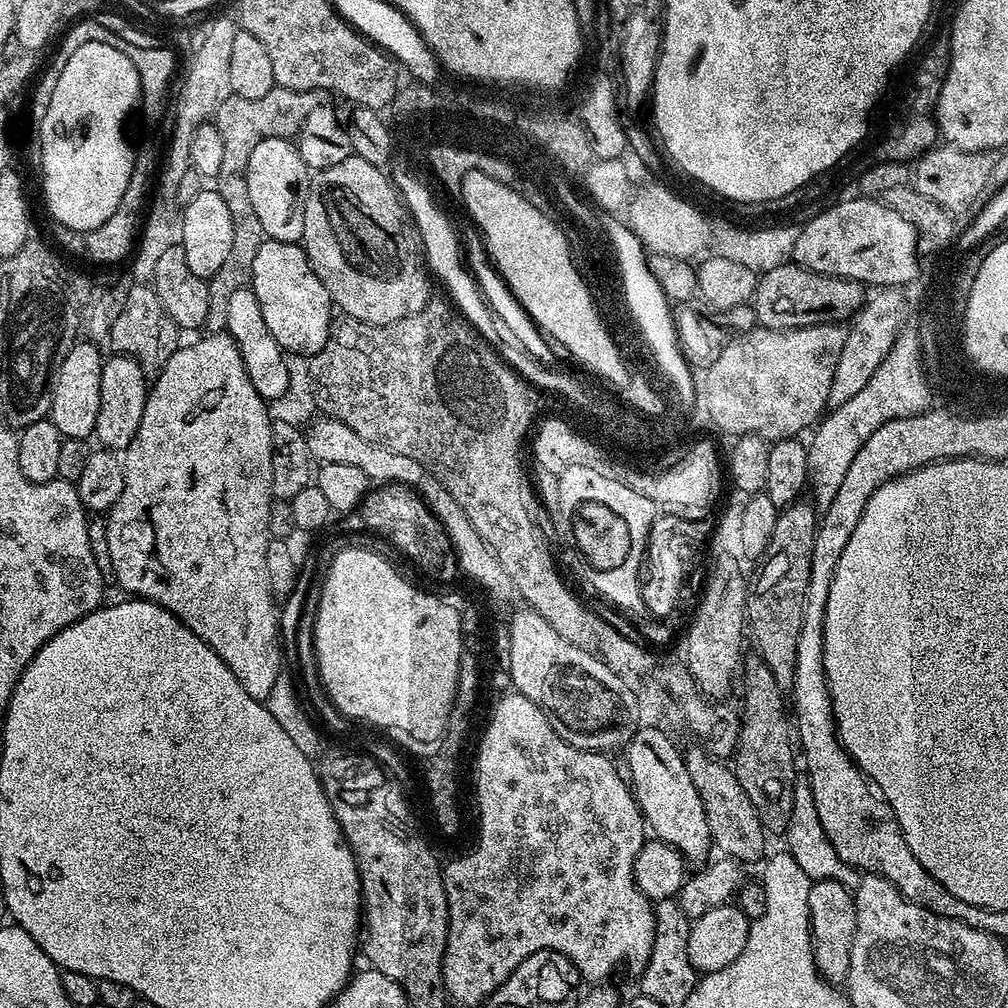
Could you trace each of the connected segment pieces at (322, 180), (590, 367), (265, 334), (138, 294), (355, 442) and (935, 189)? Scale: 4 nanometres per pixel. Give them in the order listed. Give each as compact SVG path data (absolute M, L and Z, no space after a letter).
M355 154L347 156L342 162L338 162L338 166L321 168L309 179L306 210L304 211L304 238L302 247L308 256L308 261L314 270L314 274L318 274L322 286L326 286L333 305L339 311L341 308L344 311L341 313L349 320L361 320L367 324L398 322L398 318L406 318L410 314L418 314L418 310L422 310L422 306L426 306L428 301L433 299L433 281L430 279L430 269L424 255L422 234L418 230L416 220L413 218L412 213L409 212L408 205L405 204L403 196L397 191L397 185L390 179L389 173L378 167L376 163L371 164L370 162L366 162L366 158L362 158L361 156Z
M464 176L462 194L467 215L483 237L491 263L542 333L560 343L581 369L606 375L610 382L624 380L624 368L616 364L616 352L608 344L608 335L592 316L588 292L569 268L560 232L540 212L532 212L520 196L512 196L508 188L500 188L500 184L484 180L484 176Z
M251 287L234 290L231 295L226 309L226 331L238 346L246 374L262 399L271 402L289 395L288 364L284 361L286 353L278 346L278 342L274 342L274 334L270 334L266 322L262 322L262 306L258 306L258 298Z
M133 283L130 294L126 294L126 302L118 310L118 318L114 318L114 326L110 326L107 343L112 344L111 351L122 356L132 356L142 366L145 376L155 378L164 369L166 362L181 347L181 329L166 314L156 289L151 283Z
M319 418L306 428L308 437L308 452L313 461L320 464L330 462L343 462L345 466L358 466L362 474L366 474L369 481L381 484L407 484L410 488L418 487L420 484L437 484L438 478L422 466L422 462L414 462L414 458L406 458L406 454L394 454L386 450L386 446L378 446L374 442L366 442L366 438L358 438L350 426L346 426L337 420Z
M936 146L915 161L910 184L918 194L927 196L947 212L959 214L971 204L979 205L985 199L984 191L992 180L996 159L990 152L963 152L951 146Z

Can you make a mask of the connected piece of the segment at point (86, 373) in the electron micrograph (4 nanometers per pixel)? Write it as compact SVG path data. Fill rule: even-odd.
M77 339L76 345L62 358L56 373L52 375L52 397L50 398L50 410L48 416L58 426L61 436L69 440L87 441L95 433L98 422L98 402L102 398L102 366L106 356L101 345L94 344L90 340Z

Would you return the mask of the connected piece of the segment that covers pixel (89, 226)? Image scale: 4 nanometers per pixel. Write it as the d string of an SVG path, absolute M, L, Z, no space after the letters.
M89 42L86 46L79 47L74 50L74 54L70 54L70 58L66 62L66 67L62 69L59 75L58 83L54 85L54 94L50 94L50 106L46 106L46 114L43 115L42 122L38 127L38 139L41 144L41 162L38 165L40 171L40 180L44 183L44 204L48 207L48 212L61 224L64 228L69 228L72 232L83 234L94 230L98 226L102 226L111 216L118 210L118 204L126 192L127 184L130 182L134 148L124 141L124 119L132 112L132 107L136 104L136 99L142 95L140 86L140 71L134 66L134 62L130 62L130 58L126 58L120 50L116 50L113 46L106 46L101 42Z

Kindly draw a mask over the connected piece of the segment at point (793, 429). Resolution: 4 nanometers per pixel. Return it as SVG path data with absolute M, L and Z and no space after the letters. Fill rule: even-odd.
M819 324L809 328L791 328L790 330L774 330L759 326L733 335L726 349L726 412L724 412L724 427L734 429L736 434L759 433L768 442L796 438L801 435L803 428L811 429L821 419L827 407L827 394L834 379L835 367L838 366L839 355L842 354L843 344L847 340L847 331L840 324Z

